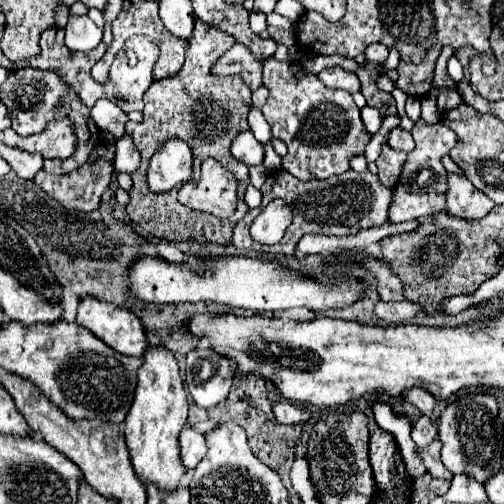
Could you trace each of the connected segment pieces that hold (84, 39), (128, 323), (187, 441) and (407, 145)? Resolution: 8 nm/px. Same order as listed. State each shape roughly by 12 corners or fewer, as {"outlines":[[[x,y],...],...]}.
{"outlines":[[[69,16],[65,46],[77,52],[93,50],[103,38],[99,26],[79,26]],[[85,296],[77,324],[119,354],[143,356],[145,328],[123,306]],[[183,428],[179,434],[181,462],[195,468],[205,456],[203,434]],[[399,126],[389,132],[393,150],[411,152],[413,136]]]}

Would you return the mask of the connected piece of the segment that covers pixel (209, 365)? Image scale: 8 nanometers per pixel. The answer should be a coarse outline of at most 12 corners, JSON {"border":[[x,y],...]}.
{"border":[[211,348],[187,354],[185,384],[199,408],[227,400],[235,368]]}

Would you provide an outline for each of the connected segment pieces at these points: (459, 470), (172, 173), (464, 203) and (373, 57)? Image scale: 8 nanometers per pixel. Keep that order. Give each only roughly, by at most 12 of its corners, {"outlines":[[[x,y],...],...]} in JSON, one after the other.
{"outlines":[[[463,394],[437,420],[441,460],[485,482],[501,468],[493,394]],[[171,138],[151,158],[147,182],[167,192],[191,178],[191,150]],[[447,174],[447,212],[483,218],[489,202],[465,176]],[[379,42],[367,46],[365,58],[383,64],[387,60],[387,46]]]}

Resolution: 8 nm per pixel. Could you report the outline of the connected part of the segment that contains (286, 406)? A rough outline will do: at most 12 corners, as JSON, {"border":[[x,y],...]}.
{"border":[[285,402],[273,404],[281,424],[303,424],[311,418],[307,408]]}

